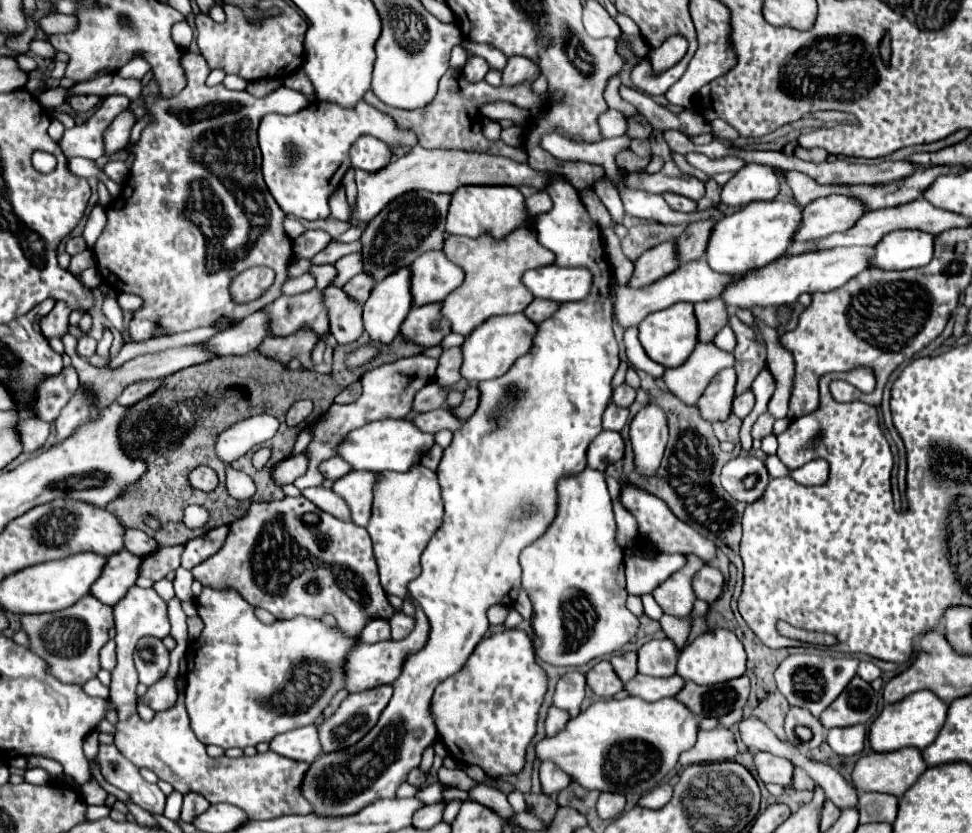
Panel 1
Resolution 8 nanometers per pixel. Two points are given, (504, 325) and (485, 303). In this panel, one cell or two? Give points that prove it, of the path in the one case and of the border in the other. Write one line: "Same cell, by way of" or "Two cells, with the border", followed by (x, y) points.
Two cells, with the border (466, 337), (467, 335), (471, 334), (471, 331), (475, 330), (475, 327), (481, 326), (487, 319), (490, 319), (491, 317), (524, 313)

